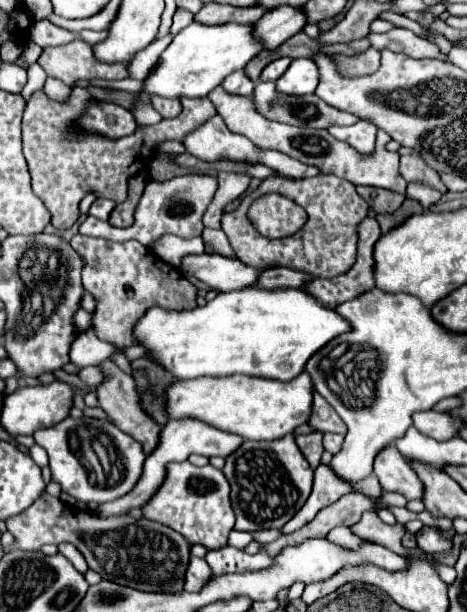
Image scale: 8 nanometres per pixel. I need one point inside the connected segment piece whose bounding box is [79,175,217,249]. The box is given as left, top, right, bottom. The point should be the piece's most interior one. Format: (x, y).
(176, 207)

